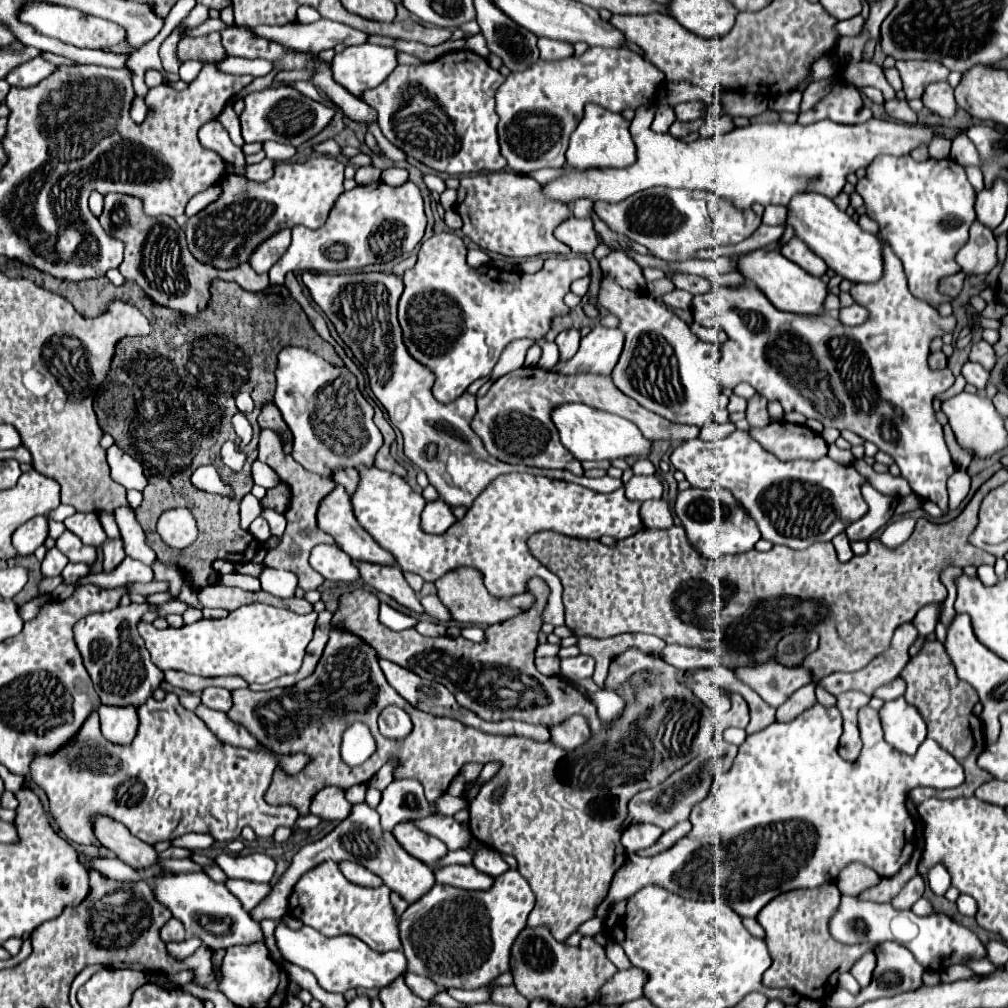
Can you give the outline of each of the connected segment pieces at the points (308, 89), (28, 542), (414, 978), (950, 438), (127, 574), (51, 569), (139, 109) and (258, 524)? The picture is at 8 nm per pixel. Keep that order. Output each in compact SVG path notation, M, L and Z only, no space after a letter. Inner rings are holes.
M283 82L283 86L291 86L291 88L295 88L295 90L303 92L307 98L313 98L315 102L321 102L321 104L325 104L325 106L329 106L329 108L333 108L333 110L335 110L335 104L333 104L331 100L323 98L311 82Z
M35 516L19 526L19 530L15 530L13 534L13 546L17 550L17 556L33 554L45 542L47 532L47 516Z
M407 972L405 984L411 988L411 992L413 992L413 994L417 994L419 998L429 1000L429 1002L431 1002L431 998L433 998L433 994L435 994L435 992L445 990L445 988L439 988L439 986L437 986L435 982L431 982L429 978L419 976L419 974L413 974L413 972Z
M945 426L945 442L947 442L947 448L951 452L951 458L955 462L957 468L967 468L971 464L971 454L967 450L963 450L957 442L955 442L955 436L951 432L951 426Z
M125 558L111 574L87 574L80 579L79 584L95 584L101 588L115 588L129 582L153 582L151 566L143 562L135 562L133 558Z
M51 548L51 550L47 550L45 560L41 562L41 572L43 572L43 576L59 576L67 562L69 560L63 556L63 552L59 548Z
M135 98L135 100L133 100L133 108L131 108L131 118L133 118L133 122L141 124L141 122L143 122L143 118L145 118L145 114L147 114L145 100L141 100L141 98Z
M256 518L249 528L250 534L259 542L267 540L271 533L267 521L264 518Z

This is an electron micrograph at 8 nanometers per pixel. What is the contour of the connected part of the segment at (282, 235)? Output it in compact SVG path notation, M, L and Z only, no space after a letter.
M281 230L279 234L271 236L269 240L265 240L255 254L251 256L251 268L257 274L265 274L271 270L271 266L285 254L287 246L291 242L291 230Z

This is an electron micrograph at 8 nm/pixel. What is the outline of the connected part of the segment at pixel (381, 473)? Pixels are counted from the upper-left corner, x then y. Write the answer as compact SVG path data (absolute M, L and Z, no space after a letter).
M361 466L359 474L359 490L351 496L353 512L359 524L395 556L403 572L409 570L423 576L427 582L435 582L457 566L473 566L483 572L485 588L495 598L519 596L527 592L527 580L539 576L551 588L543 620L553 626L565 624L562 584L555 574L529 554L529 536L541 530L553 530L573 538L611 536L615 540L623 540L643 530L643 520L639 514L641 502L627 500L623 488L601 494L579 484L511 472L491 480L487 490L475 498L465 518L455 522L445 534L425 534L421 530L421 512L426 501L421 494L415 494L401 476L375 466Z

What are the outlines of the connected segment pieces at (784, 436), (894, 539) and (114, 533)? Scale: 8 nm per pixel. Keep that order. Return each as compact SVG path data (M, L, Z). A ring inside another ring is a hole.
M771 422L763 428L751 426L749 436L779 460L817 460L827 454L827 442L801 424Z
M905 516L905 518L899 518L899 520L891 522L891 524L883 530L883 534L879 536L881 542L883 542L885 546L889 546L889 548L895 548L895 546L903 544L903 542L913 534L915 522L917 522L917 518L911 518L911 516Z
M99 512L99 520L101 520L101 524L103 524L103 530L105 530L105 534L107 534L111 540L117 540L117 538L121 538L121 534L119 534L119 528L117 528L117 522L115 522L115 518L113 518L111 514Z

